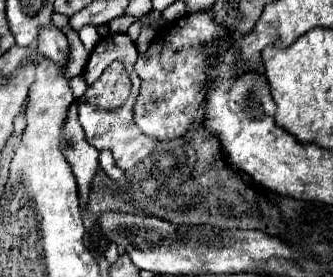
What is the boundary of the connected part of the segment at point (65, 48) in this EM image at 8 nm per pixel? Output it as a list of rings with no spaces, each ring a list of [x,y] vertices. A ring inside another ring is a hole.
[[[41,26],[37,36],[37,52],[55,62],[65,62],[69,52],[69,42],[65,34],[55,26]]]

